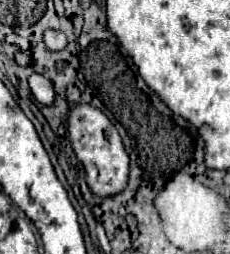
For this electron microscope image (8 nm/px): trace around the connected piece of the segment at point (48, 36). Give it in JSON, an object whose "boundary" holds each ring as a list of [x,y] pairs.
{"boundary":[[[47,30],[43,34],[43,40],[45,40],[45,44],[47,44],[49,50],[63,50],[67,46],[67,38],[59,30]]]}

